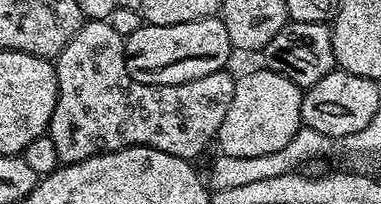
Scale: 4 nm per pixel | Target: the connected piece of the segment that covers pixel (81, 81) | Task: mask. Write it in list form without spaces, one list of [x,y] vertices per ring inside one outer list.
[[[85,20],[74,39],[70,39],[60,56],[55,58],[54,64],[58,92],[46,136],[54,139],[54,148],[58,150],[61,165],[73,165],[97,157],[99,153],[113,153],[135,145],[154,147],[158,151],[166,151],[166,155],[196,159],[211,141],[213,144],[217,140],[226,119],[226,111],[230,111],[237,83],[237,78],[231,77],[227,68],[214,71],[214,75],[202,75],[202,79],[177,85],[138,83],[130,71],[126,71],[124,38],[118,35],[118,31],[114,31],[114,27],[110,27],[108,21]]]

